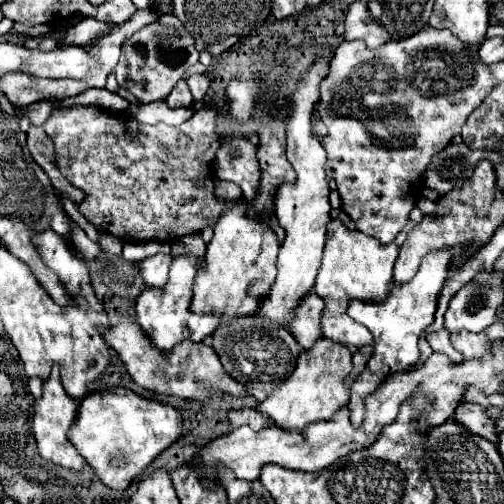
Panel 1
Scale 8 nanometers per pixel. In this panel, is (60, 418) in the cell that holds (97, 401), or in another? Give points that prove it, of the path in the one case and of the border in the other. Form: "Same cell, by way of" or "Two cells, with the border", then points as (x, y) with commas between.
Two cells, with the border (78, 402), (77, 418), (70, 426), (67, 435), (68, 440), (72, 442), (74, 448), (80, 453), (80, 456), (84, 457), (87, 463)

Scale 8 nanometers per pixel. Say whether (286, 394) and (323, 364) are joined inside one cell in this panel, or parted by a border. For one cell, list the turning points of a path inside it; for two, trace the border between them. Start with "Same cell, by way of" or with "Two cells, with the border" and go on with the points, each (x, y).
Same cell, by way of (309, 387)

